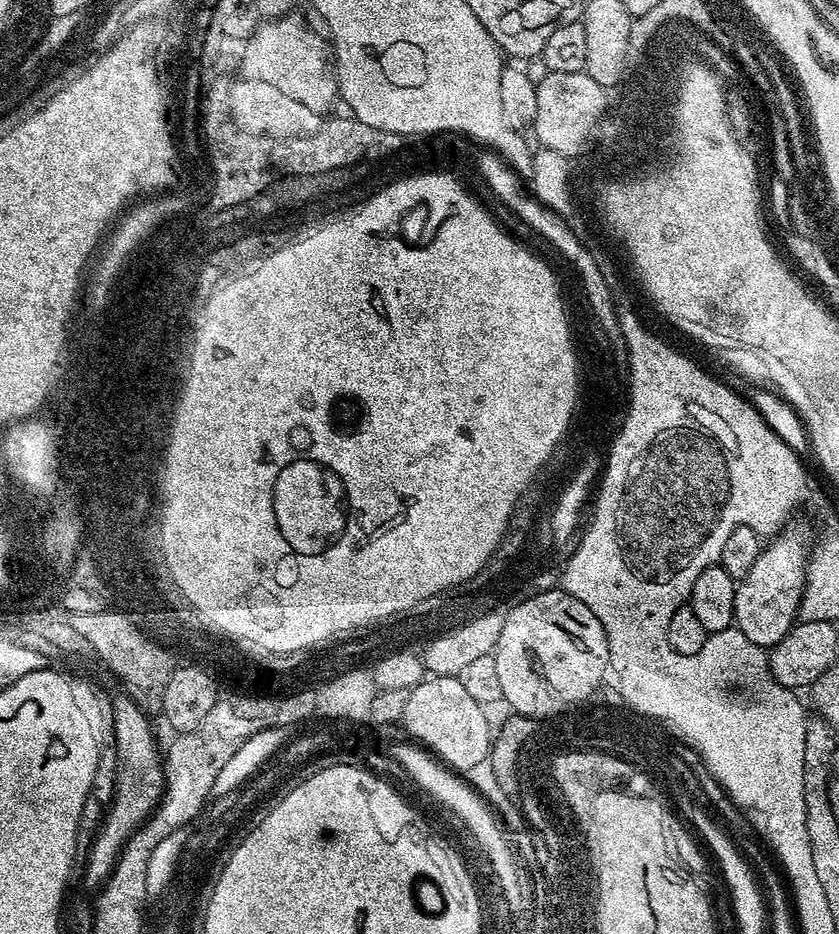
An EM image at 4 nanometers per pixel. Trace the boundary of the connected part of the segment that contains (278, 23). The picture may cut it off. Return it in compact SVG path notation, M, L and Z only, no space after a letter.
M294 15L265 19L257 24L252 32L256 40L248 44L248 56L244 56L244 64L248 64L248 72L252 72L252 76L264 76L264 80L280 84L284 92L300 96L300 100L304 100L304 104L312 104L312 108L324 108L324 104L335 105L338 85L330 63L329 45L321 33L320 37L302 17Z

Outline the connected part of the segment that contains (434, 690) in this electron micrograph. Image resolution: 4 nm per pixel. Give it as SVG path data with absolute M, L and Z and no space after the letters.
M432 676L413 687L406 702L402 726L413 736L409 736L413 741L435 753L449 769L464 773L489 759L493 737L488 733L481 705L470 698L466 686L462 686L455 676Z

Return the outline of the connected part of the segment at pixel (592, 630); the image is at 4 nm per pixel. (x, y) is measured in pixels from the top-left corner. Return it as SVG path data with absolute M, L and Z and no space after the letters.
M553 590L529 595L506 612L494 655L503 699L513 713L532 717L532 700L524 696L524 684L520 684L520 680L528 680L528 676L520 676L520 668L524 668L524 672L536 668L536 672L556 688L556 696L566 703L582 699L584 692L594 693L592 684L598 683L600 672L604 672L604 636L600 636L600 624L592 620L588 608L584 608L582 602L576 604L577 601L578 598L568 592Z

